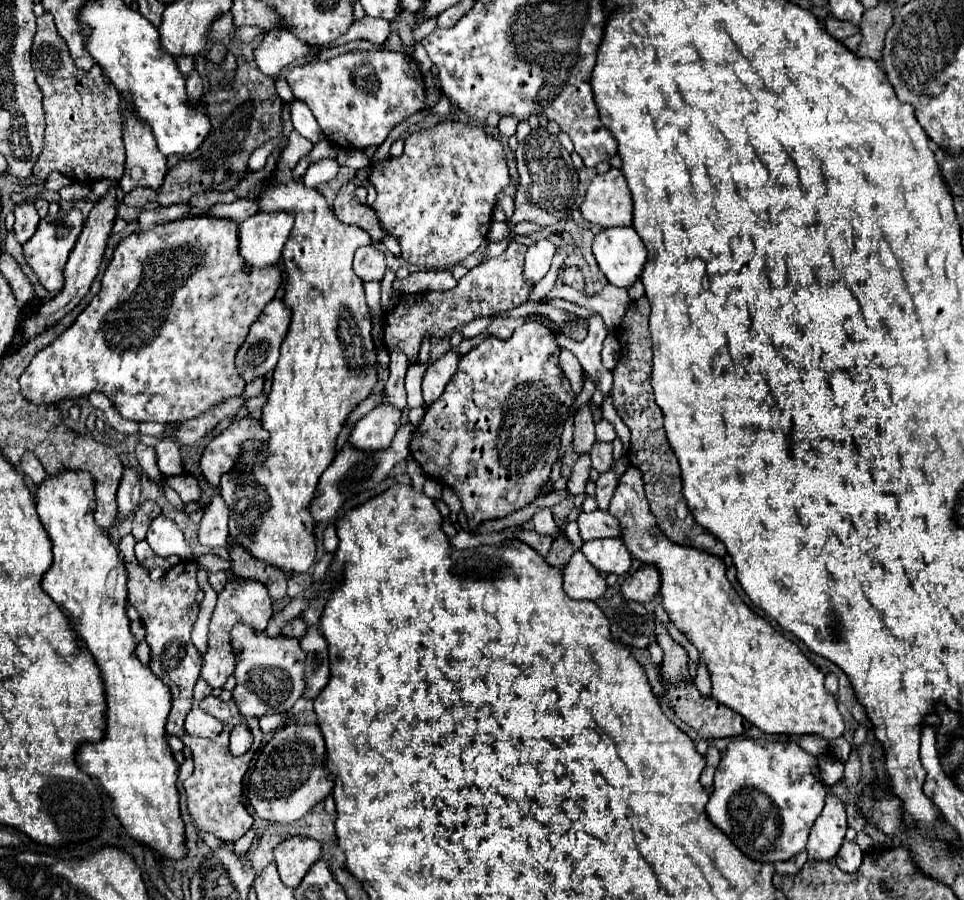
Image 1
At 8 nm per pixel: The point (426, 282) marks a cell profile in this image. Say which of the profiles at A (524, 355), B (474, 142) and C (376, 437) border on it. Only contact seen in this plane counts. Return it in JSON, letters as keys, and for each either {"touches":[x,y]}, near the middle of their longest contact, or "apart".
{"A":"apart","B":{"touches":[433,270]},"C":"apart"}

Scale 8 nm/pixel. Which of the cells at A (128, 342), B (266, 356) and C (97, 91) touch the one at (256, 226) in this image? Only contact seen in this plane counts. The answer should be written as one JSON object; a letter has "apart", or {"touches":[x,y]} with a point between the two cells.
{"A":{"touches":[244,259]},"B":"apart","C":"apart"}

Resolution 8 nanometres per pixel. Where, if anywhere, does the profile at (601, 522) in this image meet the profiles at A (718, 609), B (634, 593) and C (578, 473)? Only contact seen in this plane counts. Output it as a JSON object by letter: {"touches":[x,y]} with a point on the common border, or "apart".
{"A":{"touches":[618,520]},"B":"apart","C":"apart"}

